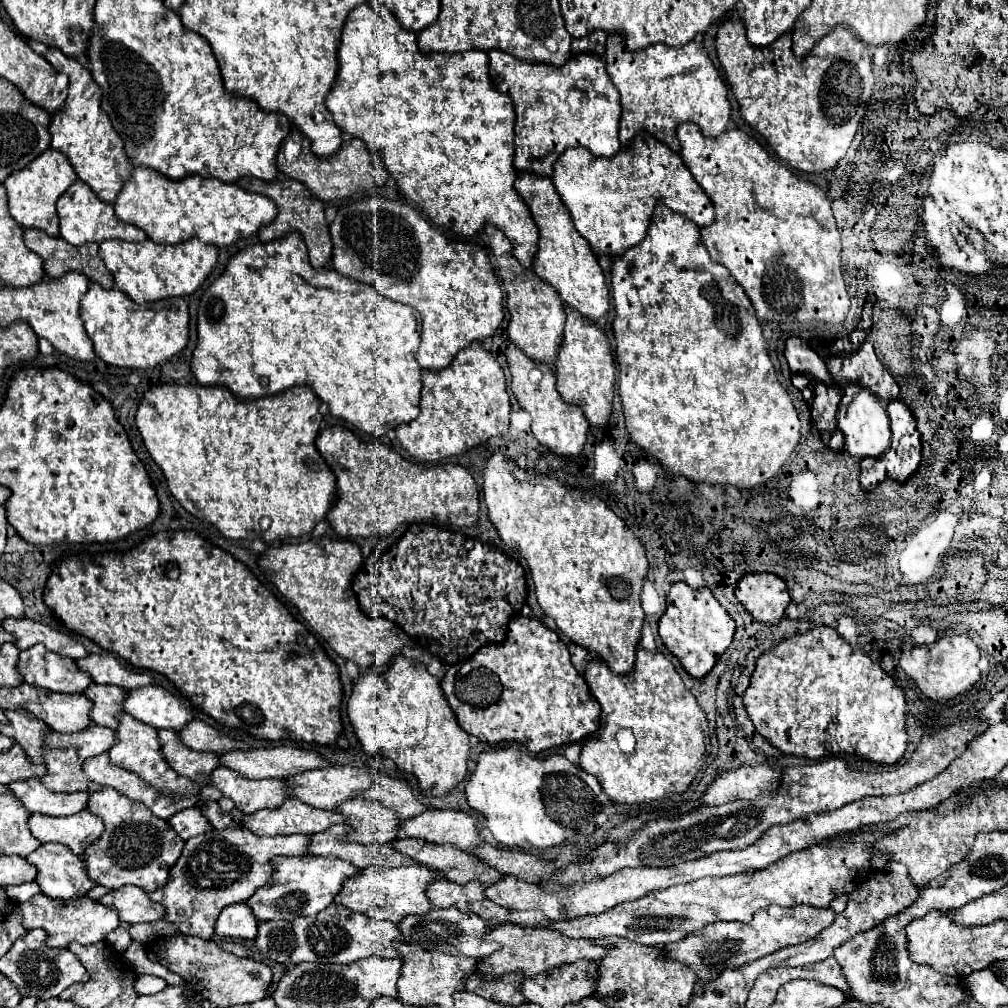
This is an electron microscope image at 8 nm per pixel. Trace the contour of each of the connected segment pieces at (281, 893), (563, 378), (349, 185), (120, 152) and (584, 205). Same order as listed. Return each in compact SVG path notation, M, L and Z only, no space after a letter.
M335 857L275 859L275 875L271 885L255 891L247 905L253 909L259 921L293 921L295 917L317 915L335 901L343 883L359 873L361 871L355 865Z
M565 305L567 321L563 329L563 341L557 351L555 371L557 371L557 391L567 403L583 407L591 427L605 427L613 409L613 383L615 383L615 365L611 355L609 339L593 321L583 319L579 311Z
M291 125L289 135L293 139L301 141L301 153L293 163L287 163L285 155L279 153L277 155L277 169L281 173L289 175L291 179L297 179L297 181L305 183L311 189L311 193L321 201L339 201L339 199L345 199L345 197L363 197L367 191L373 191L387 181L385 167L373 167L371 153L369 153L367 145L357 137L353 137L349 141L349 145L341 147L335 155L321 159L321 157L311 153L311 141L295 125Z
M47 47L43 57L59 71L69 77L69 95L61 111L53 113L49 123L51 147L65 153L81 181L85 181L101 201L113 203L119 195L125 179L131 175L131 163L123 149L123 139L113 131L111 119L101 109L101 91L93 83L89 69L73 57L63 55L55 47Z
M641 131L631 147L613 157L595 157L585 147L569 147L553 165L553 185L569 209L577 231L591 243L597 255L617 255L643 241L657 201L685 215L699 227L715 219L707 193L695 183L679 153Z

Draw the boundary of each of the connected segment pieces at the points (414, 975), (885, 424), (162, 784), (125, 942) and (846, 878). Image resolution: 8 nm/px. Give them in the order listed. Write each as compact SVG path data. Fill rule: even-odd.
M401 943L399 951L403 951L403 969L399 977L399 999L415 1005L431 1005L439 1003L441 1007L451 1007L453 993L465 989L465 981L475 971L475 959L463 955L447 955L439 951L429 951L417 945Z
M847 383L843 387L843 397L837 411L837 427L845 435L845 449L859 459L883 455L883 451L887 451L891 443L891 429L889 429L889 415L885 401L859 383Z
M127 713L119 715L119 721L121 721L119 729L117 729L119 743L115 743L115 747L111 747L111 751L109 751L109 757L113 763L117 763L119 767L123 767L127 771L135 771L137 775L141 775L141 779L147 779L147 783L151 783L153 787L159 787L161 791L167 791L169 795L181 793L183 789L185 791L199 791L199 787L195 787L189 779L185 779L185 783L165 781L165 777L169 775L169 763L161 755L161 745L159 745L159 737L157 737L155 727L149 727L147 723L141 723Z
M119 927L119 931L113 931L111 935L107 935L107 941L109 941L109 943L115 947L115 951L119 951L119 953L125 953L127 947L131 945L131 937L129 937L129 933L127 933L125 927Z
M861 831L859 835L853 835L853 839L839 839L839 843L833 845L815 845L803 851L795 851L789 857L761 869L761 871L753 871L753 873L737 873L737 875L727 875L727 877L703 877L697 879L693 883L685 883L685 885L675 885L663 891L651 891L645 897L637 899L637 901L629 901L629 903L619 903L617 907L607 909L601 915L585 915L585 917L575 917L575 919L563 919L559 921L551 921L547 919L543 913L539 913L539 909L529 909L529 911L515 911L511 923L517 925L525 925L525 927L547 927L547 929L557 929L559 933L573 937L573 939L597 939L597 937L609 937L609 935L617 935L617 937L625 937L629 941L637 941L643 945L667 945L667 943L675 943L681 941L683 937L701 931L705 925L715 923L715 921L751 921L755 911L765 909L769 905L779 905L779 907L793 907L793 905L813 905L813 907L827 907L835 897L839 895L847 895L851 887L855 887L855 883L859 883L859 879L865 877L865 869L867 873L871 871L871 855L873 855L873 845L883 839L887 833L885 831Z

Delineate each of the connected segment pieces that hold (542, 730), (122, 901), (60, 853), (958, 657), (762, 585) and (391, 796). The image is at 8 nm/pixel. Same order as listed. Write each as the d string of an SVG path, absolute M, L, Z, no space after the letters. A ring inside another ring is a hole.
M515 615L509 621L505 643L485 645L465 661L451 665L441 679L441 689L455 711L459 725L469 735L475 735L481 743L519 741L527 745L529 751L541 753L545 749L565 747L569 743L581 743L599 727L601 707L591 695L585 679L573 667L567 645L555 631L545 627L543 621L525 615ZM455 693L491 693L491 703L463 703L463 699L459 699Z
M121 887L99 899L103 905L111 905L119 911L125 923L151 923L165 917L165 907L151 901L139 887Z
M43 843L27 861L37 867L41 891L53 899L79 899L97 885L87 875L83 859L59 843Z
M941 635L931 645L915 645L901 657L903 671L915 681L915 685L929 697L929 699L949 699L959 695L981 677L977 667L979 663L979 647L965 635Z
M743 573L735 587L735 597L743 607L763 623L779 623L791 597L787 585L775 573Z
M379 775L379 779L375 779L375 787L371 787L371 791L367 791L367 795L361 797L383 801L385 807L395 809L401 815L401 819L411 819L427 809L417 799L407 779L393 779L387 775Z

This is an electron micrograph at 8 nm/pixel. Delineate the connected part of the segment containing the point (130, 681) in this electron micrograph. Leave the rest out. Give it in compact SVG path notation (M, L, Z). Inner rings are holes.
M111 653L105 655L89 655L87 659L79 659L77 667L87 671L95 683L107 683L107 685L117 685L125 687L127 691L139 689L153 685L155 679L149 673L139 673L125 669Z

